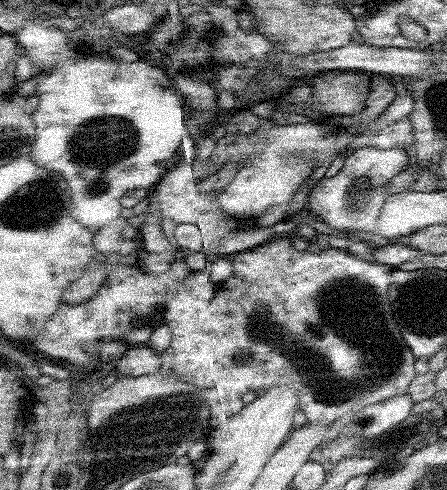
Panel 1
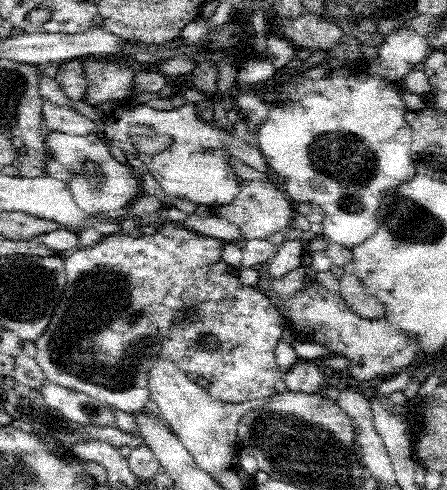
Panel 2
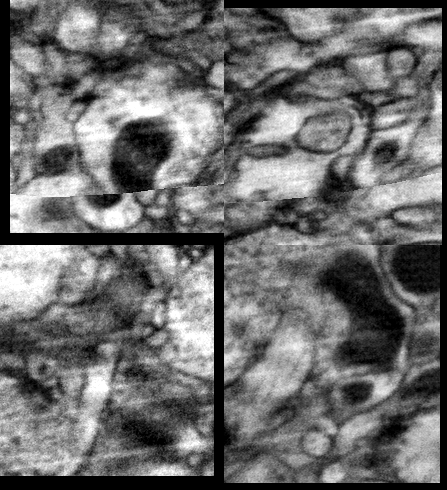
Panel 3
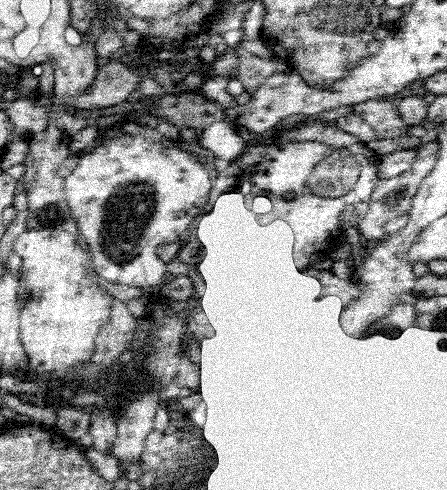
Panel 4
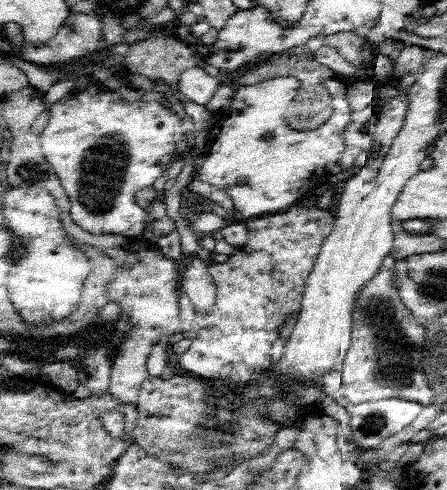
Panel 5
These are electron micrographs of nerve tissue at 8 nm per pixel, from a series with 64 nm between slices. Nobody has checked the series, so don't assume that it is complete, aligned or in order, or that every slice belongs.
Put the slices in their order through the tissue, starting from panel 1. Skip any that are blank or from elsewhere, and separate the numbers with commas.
1, 2, 3, 4, 5

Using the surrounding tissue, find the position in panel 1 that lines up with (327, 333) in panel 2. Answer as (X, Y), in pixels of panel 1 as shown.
(116, 317)

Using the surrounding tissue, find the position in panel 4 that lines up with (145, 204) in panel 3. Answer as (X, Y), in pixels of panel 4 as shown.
(167, 263)

